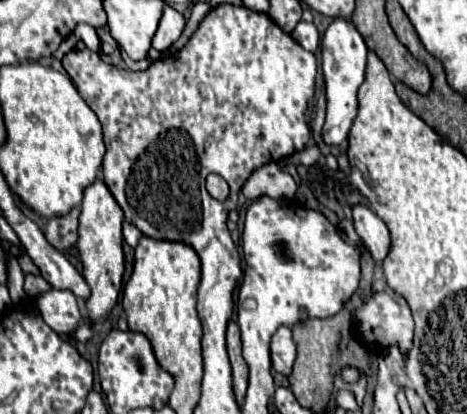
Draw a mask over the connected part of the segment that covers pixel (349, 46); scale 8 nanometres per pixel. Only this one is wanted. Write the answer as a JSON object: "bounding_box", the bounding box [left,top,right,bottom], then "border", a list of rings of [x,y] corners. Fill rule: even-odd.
{"bounding_box":[321,18,367,144],"border":[[[343,18],[333,20],[321,40],[321,68],[327,86],[327,120],[323,124],[325,144],[341,144],[343,140],[347,140],[349,128],[357,114],[357,90],[365,80],[365,60],[367,46],[357,28]]]}

